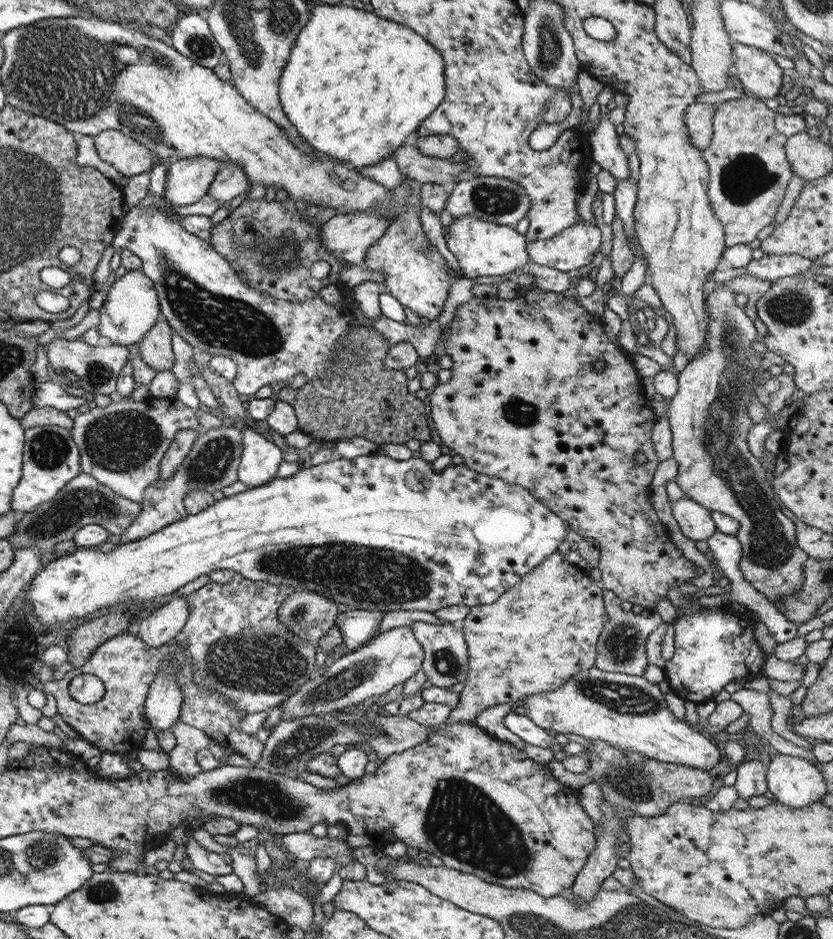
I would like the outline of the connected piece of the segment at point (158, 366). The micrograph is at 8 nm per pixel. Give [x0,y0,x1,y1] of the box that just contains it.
[137,312,176,372]

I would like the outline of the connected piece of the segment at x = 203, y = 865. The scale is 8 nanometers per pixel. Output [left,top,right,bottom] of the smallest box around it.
[185,826,232,876]

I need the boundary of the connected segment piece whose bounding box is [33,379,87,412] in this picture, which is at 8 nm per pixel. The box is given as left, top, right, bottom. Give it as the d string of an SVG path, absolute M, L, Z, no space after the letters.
M50 380L41 384L35 384L33 404L34 408L49 406L56 410L72 410L72 408L83 408L86 405L86 398L76 398L66 393L63 387L60 387L57 380Z

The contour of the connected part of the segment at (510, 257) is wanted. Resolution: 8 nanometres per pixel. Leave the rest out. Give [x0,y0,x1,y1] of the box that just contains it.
[444,214,531,278]

